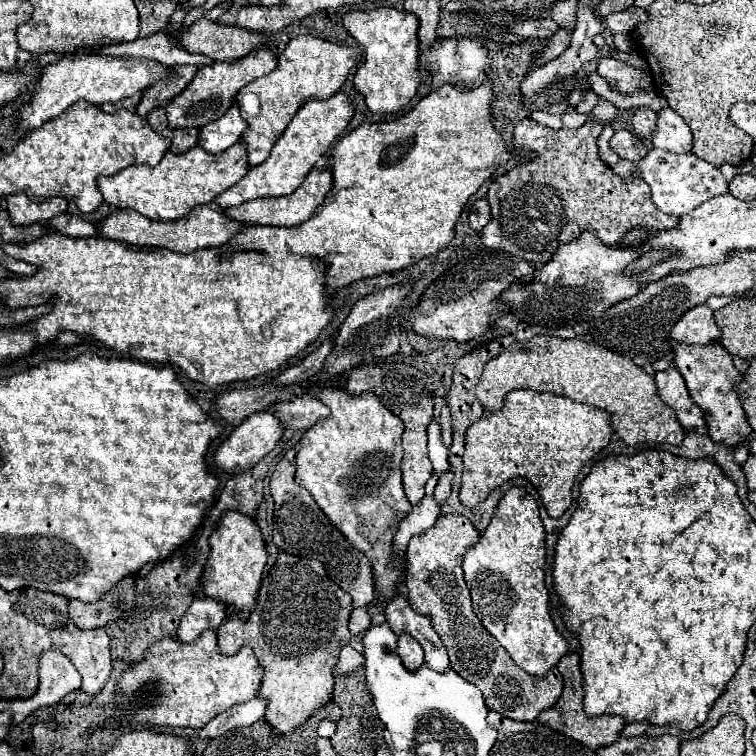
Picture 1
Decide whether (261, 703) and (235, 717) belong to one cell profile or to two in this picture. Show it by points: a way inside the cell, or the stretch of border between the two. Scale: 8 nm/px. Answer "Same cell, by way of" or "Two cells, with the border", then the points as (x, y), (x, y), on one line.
Same cell, by way of (248, 713)

